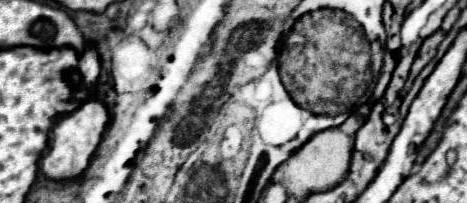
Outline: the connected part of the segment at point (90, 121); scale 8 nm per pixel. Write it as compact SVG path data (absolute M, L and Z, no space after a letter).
M86 100L82 102L80 108L62 116L60 122L54 126L52 148L48 148L48 152L42 156L40 162L40 170L44 172L44 176L50 180L72 180L80 176L88 168L88 162L96 152L96 146L100 144L102 134L106 130L106 124L108 124L108 108L98 100Z

